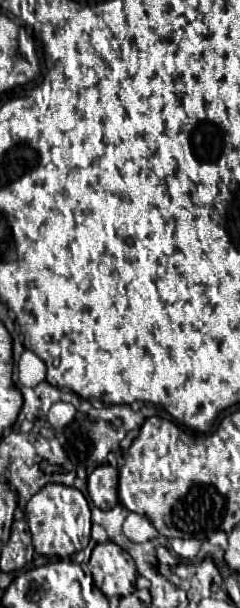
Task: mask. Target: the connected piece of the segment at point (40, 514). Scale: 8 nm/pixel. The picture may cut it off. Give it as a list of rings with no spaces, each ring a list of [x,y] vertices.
[[[46,484],[26,504],[26,522],[36,553],[42,556],[72,556],[90,542],[90,505],[84,494],[64,484]]]

